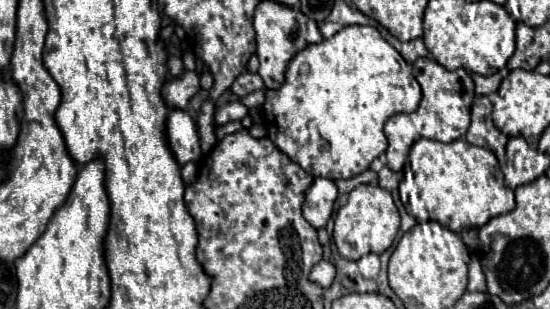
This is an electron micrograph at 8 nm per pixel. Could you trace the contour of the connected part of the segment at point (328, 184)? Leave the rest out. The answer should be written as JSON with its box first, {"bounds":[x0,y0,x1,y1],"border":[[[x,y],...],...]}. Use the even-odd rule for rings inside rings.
{"bounds":[303,179,337,229],"border":[[[315,179],[315,185],[307,191],[307,201],[303,203],[303,215],[315,229],[325,227],[325,223],[331,219],[333,203],[337,197],[337,187],[329,179]]]}

